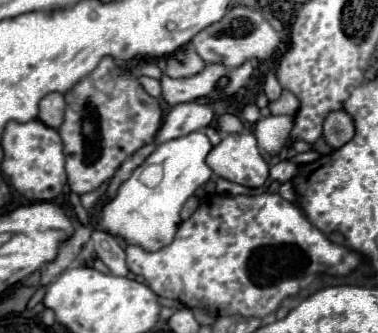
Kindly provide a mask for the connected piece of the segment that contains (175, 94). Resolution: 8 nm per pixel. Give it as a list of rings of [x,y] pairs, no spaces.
[[[207,64],[199,74],[189,78],[161,78],[163,86],[163,98],[169,102],[169,106],[177,106],[181,102],[189,102],[195,98],[205,98],[213,94],[219,88],[219,80],[227,76],[227,66],[219,64]]]

